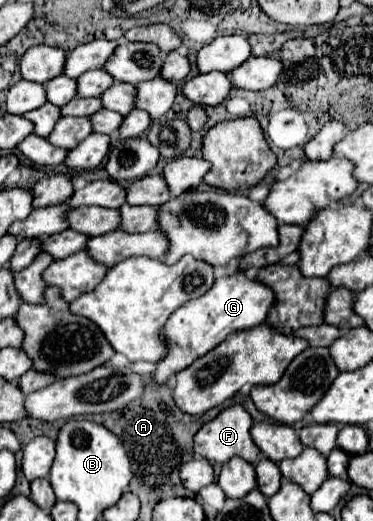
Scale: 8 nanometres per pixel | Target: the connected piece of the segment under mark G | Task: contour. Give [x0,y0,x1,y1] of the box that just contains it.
[153,273,273,385]

